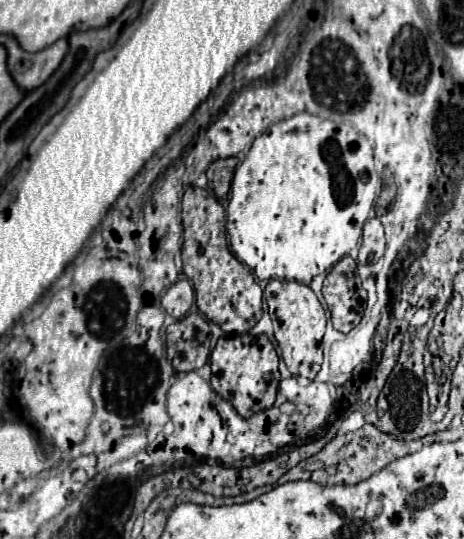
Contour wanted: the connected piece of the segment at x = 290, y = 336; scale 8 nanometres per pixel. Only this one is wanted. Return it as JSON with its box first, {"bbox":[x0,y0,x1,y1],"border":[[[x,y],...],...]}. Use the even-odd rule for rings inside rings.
{"bbox":[264,281,326,379],"border":[[[268,281],[264,287],[264,299],[268,303],[268,313],[274,323],[274,339],[282,351],[282,359],[294,377],[314,379],[322,365],[322,337],[326,327],[324,309],[308,285],[296,281]]]}

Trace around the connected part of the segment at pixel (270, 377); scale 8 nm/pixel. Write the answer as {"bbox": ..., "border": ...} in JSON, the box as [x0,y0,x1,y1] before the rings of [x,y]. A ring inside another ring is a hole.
{"bbox":[210,335,280,417],"border":[[[232,335],[218,339],[212,355],[210,355],[210,367],[212,367],[212,389],[220,393],[226,401],[234,405],[234,409],[244,417],[252,417],[254,413],[266,411],[276,401],[276,391],[280,383],[280,371],[278,371],[278,355],[270,339],[262,335]]]}

